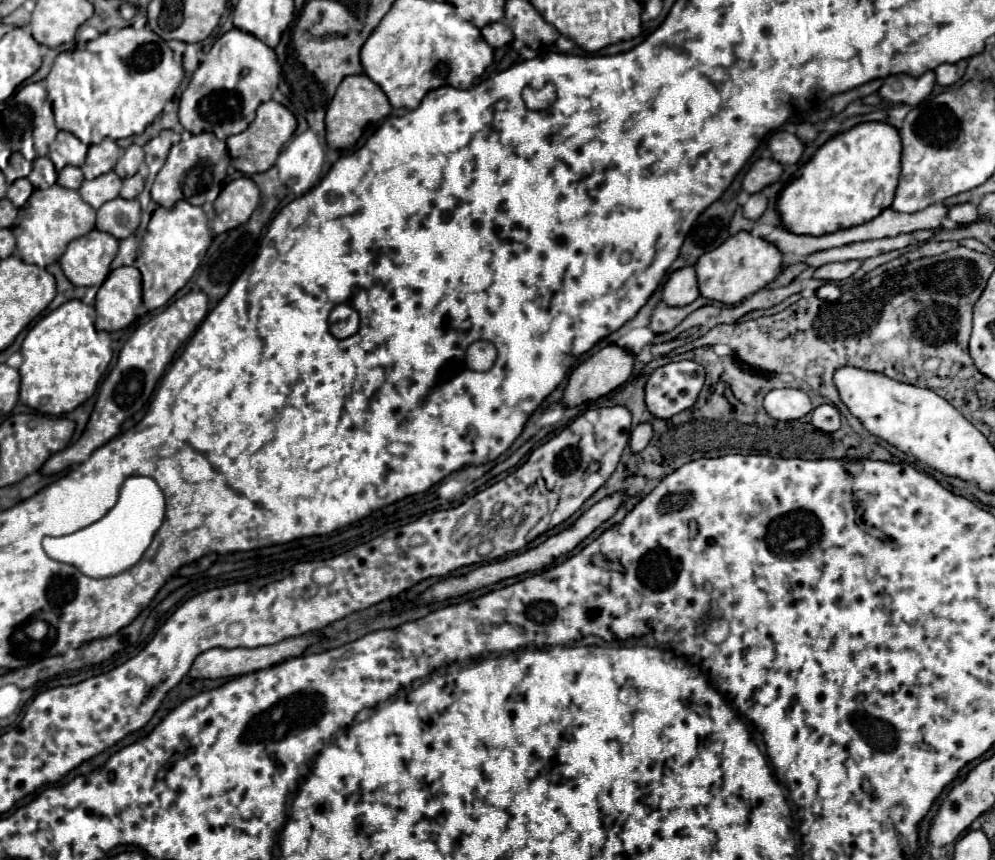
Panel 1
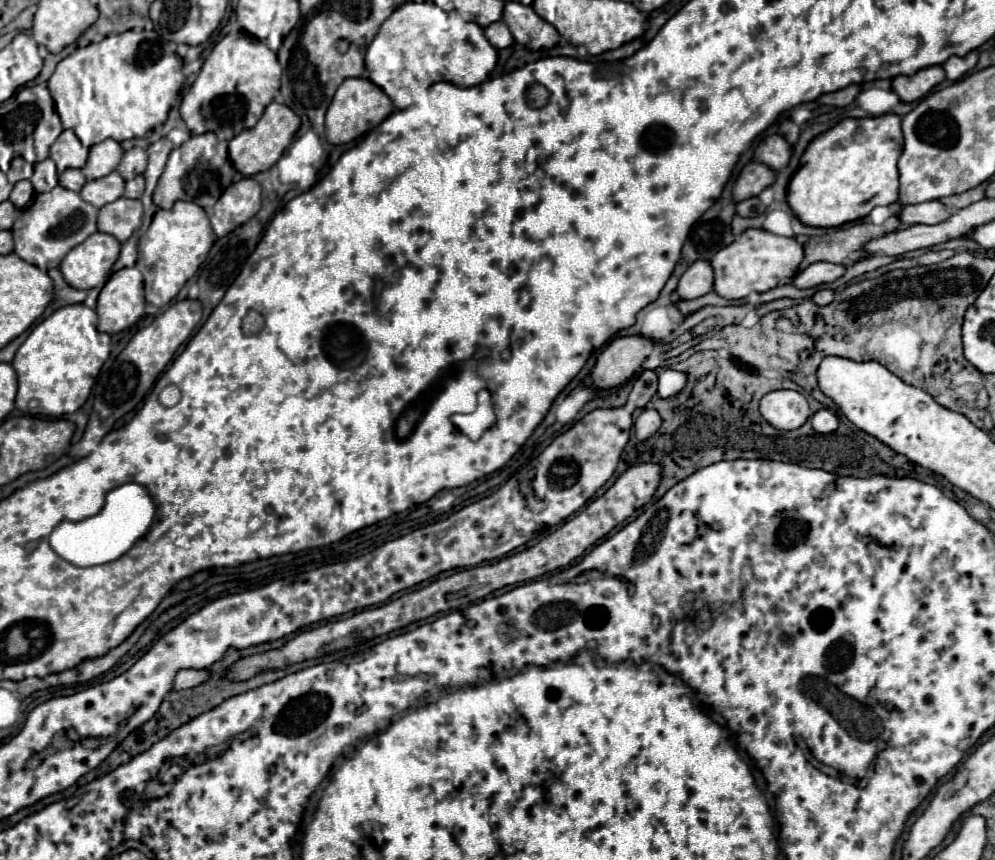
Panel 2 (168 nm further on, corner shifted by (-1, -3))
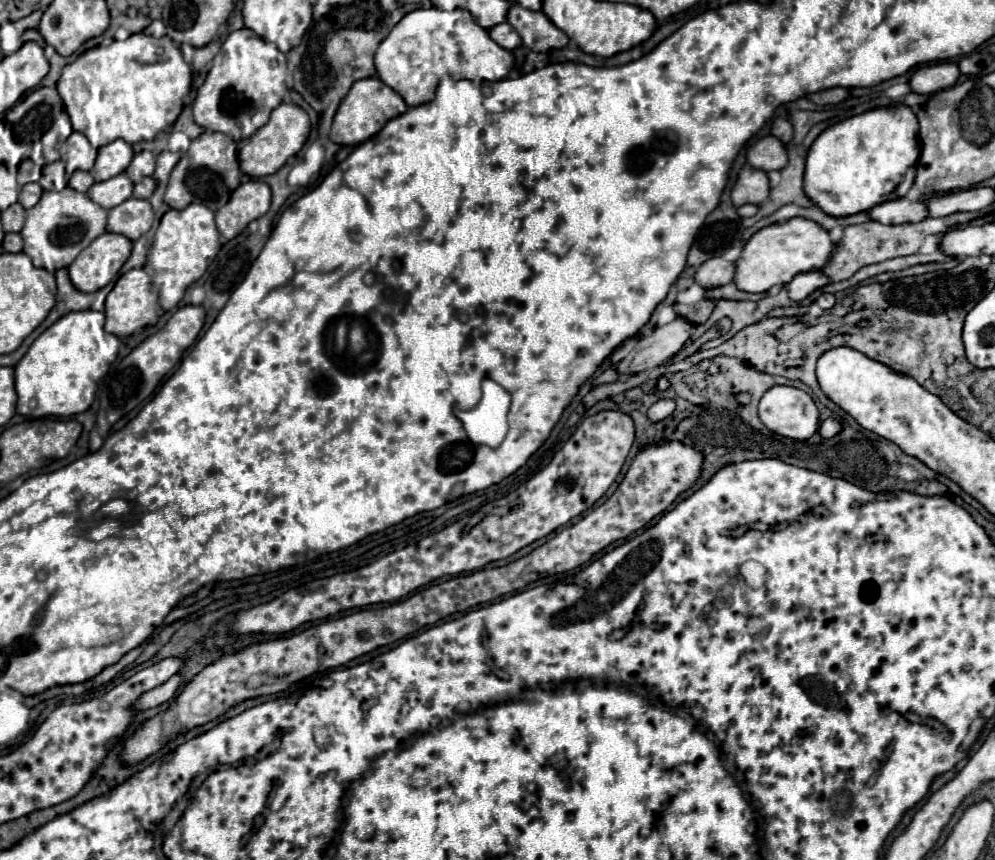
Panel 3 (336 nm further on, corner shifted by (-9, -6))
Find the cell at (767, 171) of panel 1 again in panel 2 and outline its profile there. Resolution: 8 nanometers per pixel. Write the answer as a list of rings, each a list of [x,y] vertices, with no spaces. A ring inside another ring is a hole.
[[[752,161],[742,169],[740,177],[736,179],[736,185],[732,189],[732,197],[736,203],[756,197],[766,187],[770,187],[774,181],[776,181],[776,173],[768,165],[762,165],[760,161]]]

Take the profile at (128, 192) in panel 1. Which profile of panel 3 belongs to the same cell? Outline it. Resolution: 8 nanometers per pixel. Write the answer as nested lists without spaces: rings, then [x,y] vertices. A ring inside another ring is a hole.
[[[148,176],[146,180],[142,180],[140,184],[134,186],[134,198],[150,198],[154,188],[156,188],[156,182]]]

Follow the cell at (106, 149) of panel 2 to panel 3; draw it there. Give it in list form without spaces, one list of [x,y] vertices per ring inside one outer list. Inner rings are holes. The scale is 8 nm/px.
[[[114,140],[112,144],[106,144],[98,150],[98,158],[96,158],[96,164],[90,170],[90,174],[94,176],[96,182],[114,178],[128,168],[132,156],[134,156],[134,150],[128,142]]]

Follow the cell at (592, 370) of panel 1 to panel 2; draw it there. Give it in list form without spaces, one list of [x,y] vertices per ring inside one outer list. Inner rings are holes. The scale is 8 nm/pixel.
[[[616,337],[610,341],[592,367],[592,389],[604,391],[624,385],[652,353],[652,341],[646,337]]]

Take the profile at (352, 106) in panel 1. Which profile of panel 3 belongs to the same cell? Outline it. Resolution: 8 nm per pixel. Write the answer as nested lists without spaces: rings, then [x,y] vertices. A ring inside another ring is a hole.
[[[372,76],[366,80],[356,80],[334,116],[330,140],[336,144],[346,144],[346,146],[362,144],[388,122],[388,112],[390,112],[390,118],[396,118],[396,116],[404,114],[406,110],[408,110],[408,106],[402,100],[402,96],[398,96],[390,86],[382,84],[382,80],[378,76]]]

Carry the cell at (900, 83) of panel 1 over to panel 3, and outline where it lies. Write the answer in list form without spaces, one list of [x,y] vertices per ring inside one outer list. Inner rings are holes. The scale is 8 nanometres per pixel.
[[[942,62],[942,64],[926,64],[920,66],[912,78],[910,88],[918,94],[934,94],[942,88],[950,88],[956,84],[960,76],[960,68],[956,62]]]

